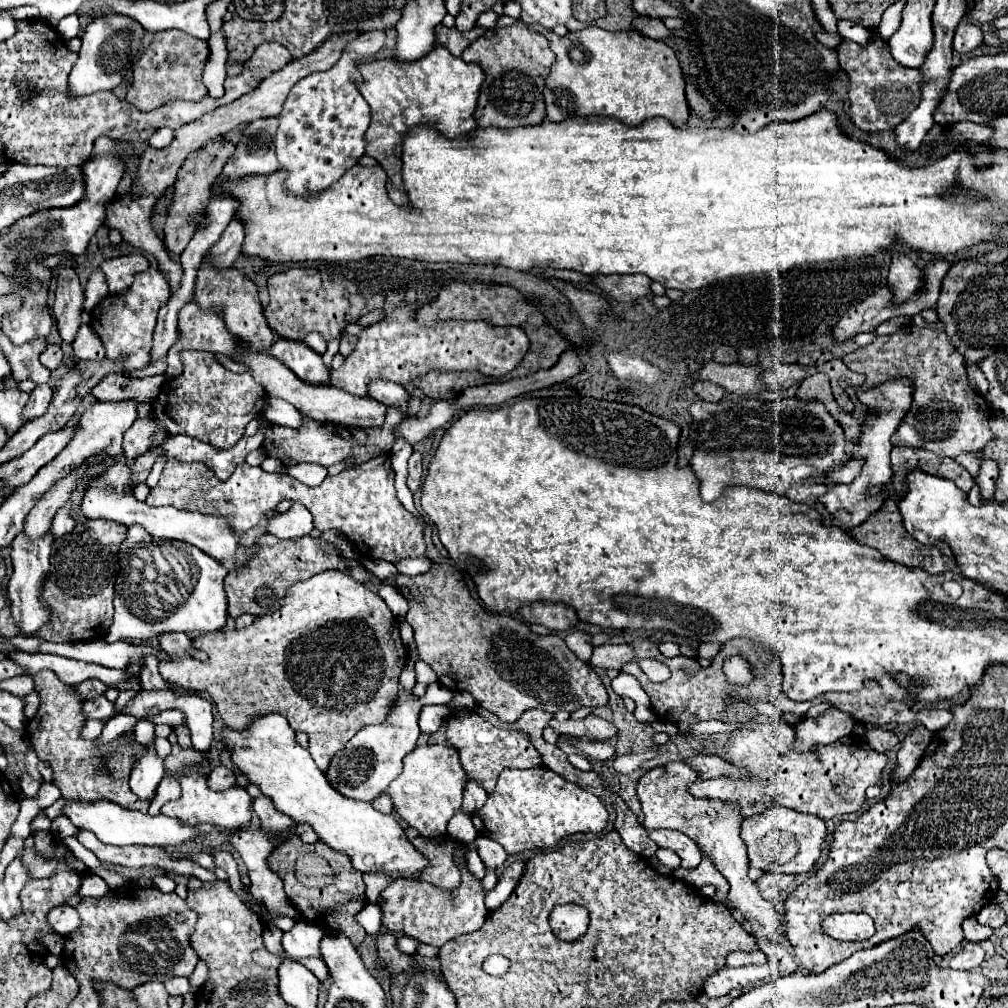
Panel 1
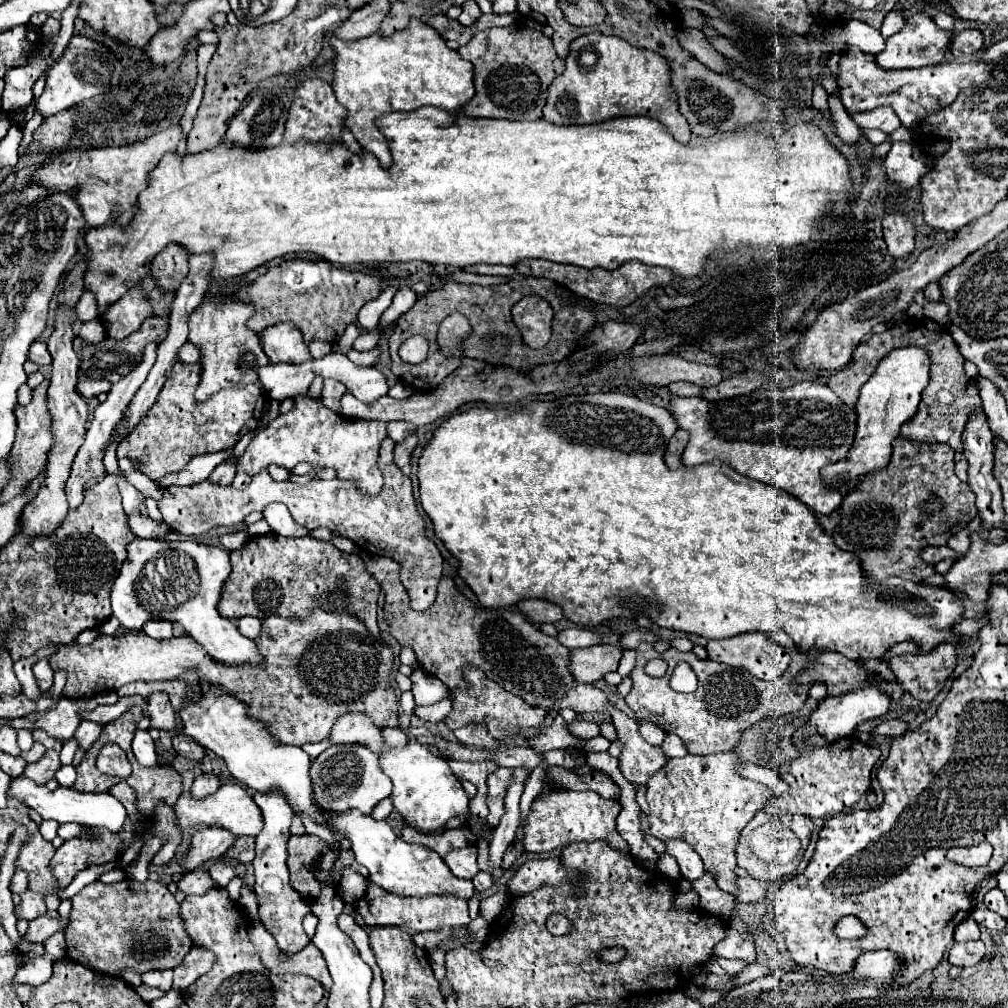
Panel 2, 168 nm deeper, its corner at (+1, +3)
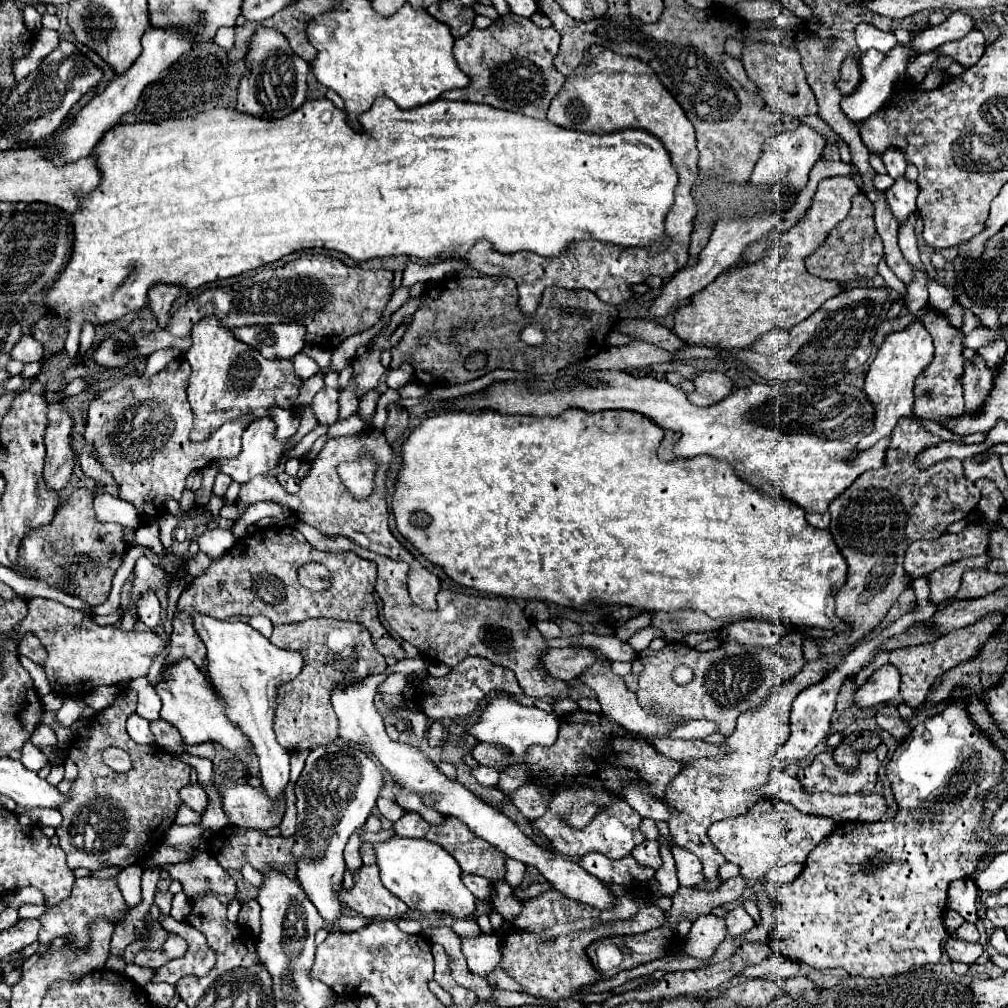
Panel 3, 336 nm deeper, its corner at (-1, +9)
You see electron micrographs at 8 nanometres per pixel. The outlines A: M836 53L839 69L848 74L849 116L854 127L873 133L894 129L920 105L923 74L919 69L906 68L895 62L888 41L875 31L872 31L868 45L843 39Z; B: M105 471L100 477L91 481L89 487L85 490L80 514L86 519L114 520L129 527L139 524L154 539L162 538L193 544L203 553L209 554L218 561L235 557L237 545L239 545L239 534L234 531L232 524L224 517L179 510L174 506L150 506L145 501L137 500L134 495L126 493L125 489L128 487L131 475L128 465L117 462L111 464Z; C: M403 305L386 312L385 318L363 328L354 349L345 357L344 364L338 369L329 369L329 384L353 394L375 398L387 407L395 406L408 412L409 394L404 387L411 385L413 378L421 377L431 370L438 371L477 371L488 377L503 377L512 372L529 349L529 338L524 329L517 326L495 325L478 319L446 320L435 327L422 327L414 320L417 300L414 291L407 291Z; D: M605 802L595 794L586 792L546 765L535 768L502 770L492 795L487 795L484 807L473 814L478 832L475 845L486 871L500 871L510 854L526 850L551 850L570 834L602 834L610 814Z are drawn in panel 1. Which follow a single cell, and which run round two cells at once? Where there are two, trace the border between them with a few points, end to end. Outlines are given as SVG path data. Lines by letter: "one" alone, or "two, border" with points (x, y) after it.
A: one
B: one
C: two, border (403, 387), (391, 380), (375, 379), (366, 387), (367, 395)
D: two, border (479, 835), (495, 840), (508, 855)

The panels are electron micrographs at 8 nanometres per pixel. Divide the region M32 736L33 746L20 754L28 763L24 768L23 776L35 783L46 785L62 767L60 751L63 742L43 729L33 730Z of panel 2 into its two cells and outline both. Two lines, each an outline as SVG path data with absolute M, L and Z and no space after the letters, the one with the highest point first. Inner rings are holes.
M43 729L33 730L32 736L34 742L45 746L45 753L37 762L30 763L24 768L23 776L35 783L46 785L50 779L54 778L56 771L62 767L60 751L63 742Z
M34 742L30 750L22 752L20 755L27 761L28 764L37 762L40 757L43 757L45 753L45 746L41 745L39 742Z

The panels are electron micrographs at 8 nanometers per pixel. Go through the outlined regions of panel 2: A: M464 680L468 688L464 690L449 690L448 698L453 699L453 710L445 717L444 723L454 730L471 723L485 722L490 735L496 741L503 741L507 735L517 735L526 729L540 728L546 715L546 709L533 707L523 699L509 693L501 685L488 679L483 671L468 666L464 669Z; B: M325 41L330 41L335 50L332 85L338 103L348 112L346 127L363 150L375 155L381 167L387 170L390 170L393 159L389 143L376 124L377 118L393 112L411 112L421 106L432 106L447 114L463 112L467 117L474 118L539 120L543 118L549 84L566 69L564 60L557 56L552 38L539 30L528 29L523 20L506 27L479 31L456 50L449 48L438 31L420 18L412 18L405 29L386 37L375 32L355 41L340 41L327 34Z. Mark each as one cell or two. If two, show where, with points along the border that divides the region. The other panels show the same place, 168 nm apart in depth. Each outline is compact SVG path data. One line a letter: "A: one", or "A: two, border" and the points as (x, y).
A: one
B: two, border (457, 50), (470, 62), (474, 70), (475, 91), (461, 108), (462, 111)

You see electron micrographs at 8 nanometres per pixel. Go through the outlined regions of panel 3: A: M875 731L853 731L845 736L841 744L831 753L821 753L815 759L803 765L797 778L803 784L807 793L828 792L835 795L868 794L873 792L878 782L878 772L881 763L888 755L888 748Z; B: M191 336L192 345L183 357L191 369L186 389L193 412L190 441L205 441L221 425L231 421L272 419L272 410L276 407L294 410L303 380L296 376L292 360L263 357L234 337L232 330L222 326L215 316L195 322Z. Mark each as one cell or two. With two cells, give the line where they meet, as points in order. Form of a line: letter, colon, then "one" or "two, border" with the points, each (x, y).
A: two, border (882, 742), (874, 749), (863, 752), (852, 770), (840, 767), (834, 761), (832, 753)
B: one

